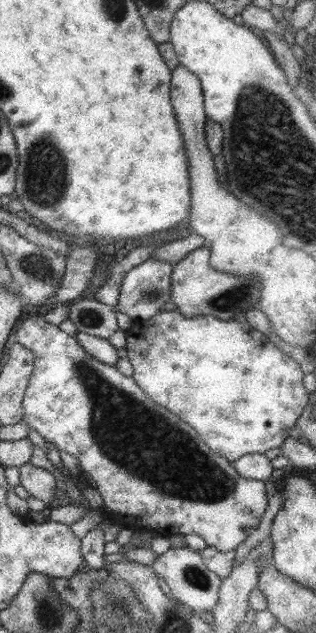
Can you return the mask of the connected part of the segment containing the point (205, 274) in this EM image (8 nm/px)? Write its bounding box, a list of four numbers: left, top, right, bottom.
[171,245,260,320]

